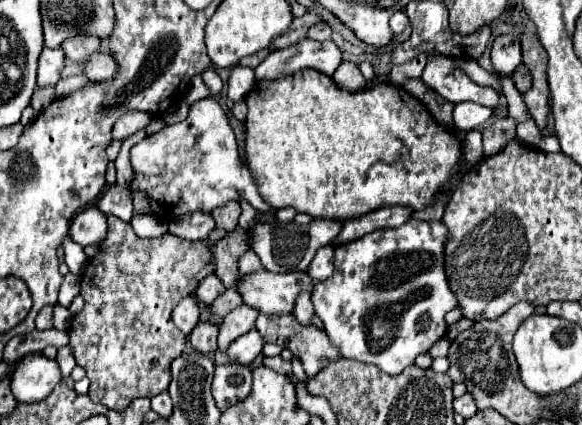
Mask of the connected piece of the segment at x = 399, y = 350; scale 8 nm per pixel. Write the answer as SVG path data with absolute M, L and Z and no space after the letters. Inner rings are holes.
M409 220L405 222L403 226L399 228L385 228L385 230L375 230L355 242L349 242L345 246L339 246L335 248L335 272L331 278L319 282L315 286L315 292L311 296L313 300L313 306L315 306L315 314L323 320L325 324L325 332L331 340L331 344L337 348L339 356L343 358L353 358L353 360L359 360L359 362L367 362L367 364L373 364L377 366L379 370L385 370L389 376L397 376L401 374L407 366L413 364L413 360L419 356L419 354L425 354L437 340L441 340L447 332L447 326L445 326L445 314L453 308L457 308L457 300L453 296L453 292L447 288L447 278L445 278L445 272L443 272L443 244L445 244L445 234L447 234L447 228L443 226L443 222L417 222L417 220Z

